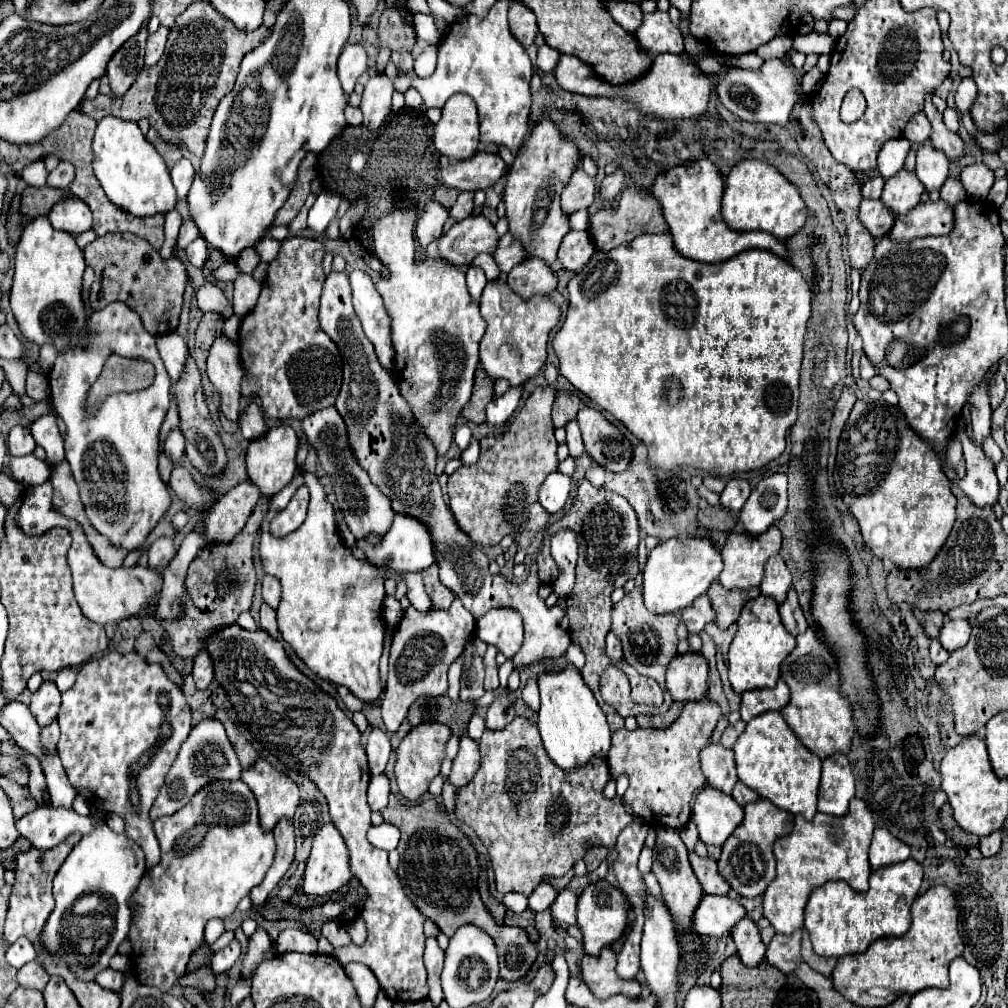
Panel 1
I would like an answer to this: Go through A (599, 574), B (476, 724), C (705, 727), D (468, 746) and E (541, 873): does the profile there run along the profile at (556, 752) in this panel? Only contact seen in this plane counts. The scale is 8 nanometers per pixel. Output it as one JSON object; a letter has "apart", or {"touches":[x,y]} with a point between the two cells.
{"A":{"touches":[596,701]},"B":"apart","C":{"touches":[609,747]},"D":"apart","E":{"touches":[555,763]}}

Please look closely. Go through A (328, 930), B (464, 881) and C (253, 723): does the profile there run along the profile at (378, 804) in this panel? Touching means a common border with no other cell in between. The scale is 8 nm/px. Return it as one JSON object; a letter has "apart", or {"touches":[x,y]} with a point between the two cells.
{"A":"apart","B":{"touches":[387,803]},"C":{"touches":[366,796]}}

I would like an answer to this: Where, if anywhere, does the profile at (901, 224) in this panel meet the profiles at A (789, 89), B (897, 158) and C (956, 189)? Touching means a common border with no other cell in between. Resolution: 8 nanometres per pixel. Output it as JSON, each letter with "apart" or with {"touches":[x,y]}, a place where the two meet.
{"A":"apart","B":"apart","C":{"touches":[947,203]}}

